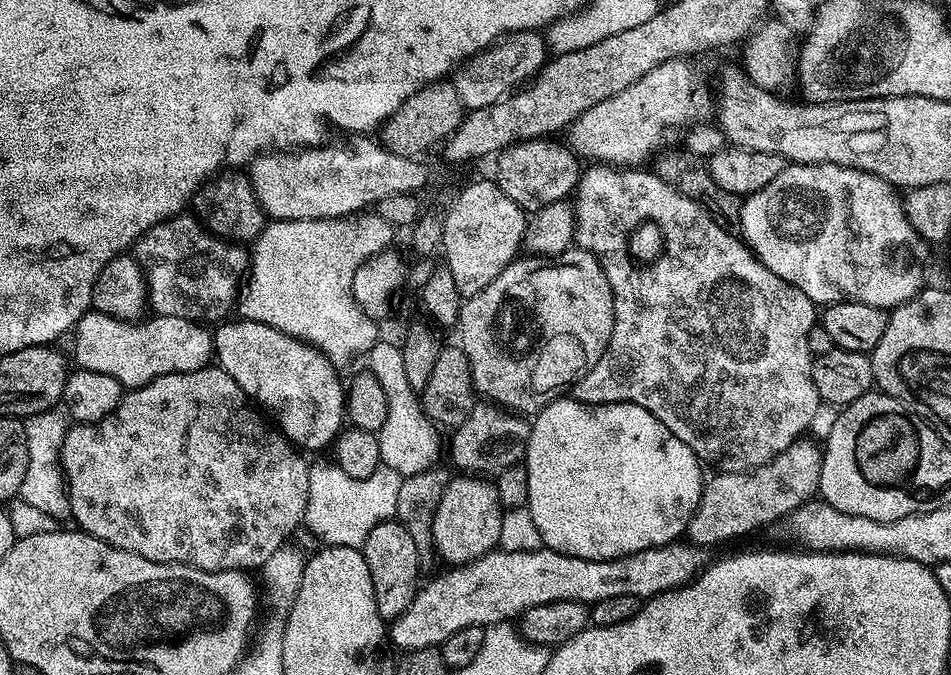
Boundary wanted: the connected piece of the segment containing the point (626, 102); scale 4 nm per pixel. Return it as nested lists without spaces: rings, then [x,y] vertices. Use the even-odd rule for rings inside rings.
[[[684,58],[667,60],[638,82],[626,86],[626,90],[614,94],[614,98],[606,98],[606,102],[598,102],[598,106],[586,110],[574,125],[575,151],[581,157],[589,156],[592,159],[589,161],[609,166],[640,166],[648,155],[659,153],[660,143],[671,128],[683,129],[697,119],[700,96],[688,64]]]

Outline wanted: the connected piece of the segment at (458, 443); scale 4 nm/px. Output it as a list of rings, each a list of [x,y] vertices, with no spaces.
[[[477,402],[474,410],[470,410],[470,418],[466,418],[466,422],[451,433],[452,460],[464,474],[498,473],[506,466],[525,459],[531,433],[532,425],[523,415],[502,408],[495,402]]]

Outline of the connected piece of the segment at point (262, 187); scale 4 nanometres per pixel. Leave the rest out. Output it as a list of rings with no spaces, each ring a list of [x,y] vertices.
[[[356,134],[351,137],[352,148],[335,148],[325,143],[323,146],[304,146],[299,150],[284,150],[281,156],[260,154],[250,164],[252,189],[272,220],[330,220],[339,221],[353,214],[371,209],[380,199],[388,195],[415,193],[428,180],[428,172],[420,165],[419,159],[394,154],[381,146],[368,134]]]

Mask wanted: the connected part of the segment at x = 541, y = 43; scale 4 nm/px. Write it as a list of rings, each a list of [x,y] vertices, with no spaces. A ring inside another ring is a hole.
[[[539,31],[510,32],[501,36],[492,47],[476,53],[475,56],[469,56],[455,69],[454,83],[458,98],[462,98],[464,107],[468,110],[490,106],[503,100],[513,90],[519,89],[535,77],[544,67],[549,52],[545,37]]]

